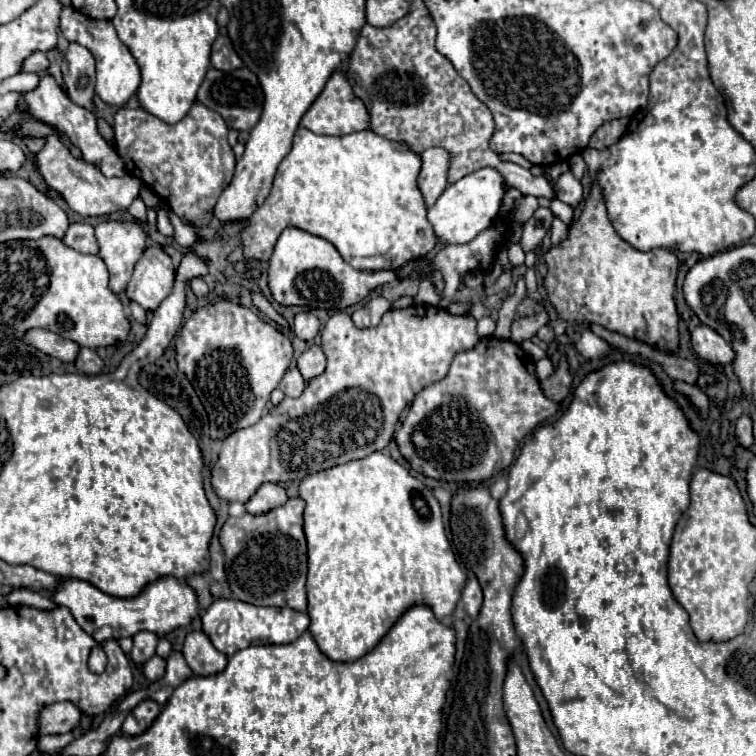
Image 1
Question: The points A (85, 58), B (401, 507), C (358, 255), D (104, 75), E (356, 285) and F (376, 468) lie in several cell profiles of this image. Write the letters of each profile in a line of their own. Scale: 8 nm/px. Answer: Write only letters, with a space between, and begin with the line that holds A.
A
B F
C
D
E

